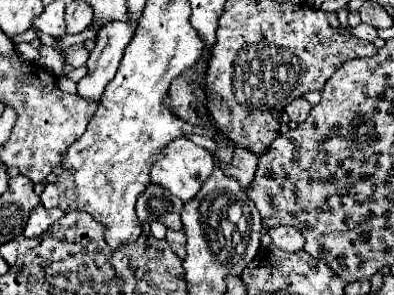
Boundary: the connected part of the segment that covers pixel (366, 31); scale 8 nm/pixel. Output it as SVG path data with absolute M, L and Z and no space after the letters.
M358 24L358 26L352 30L352 34L356 34L356 36L362 38L362 40L370 40L370 42L374 42L376 36L378 36L376 28L370 26L370 24Z

